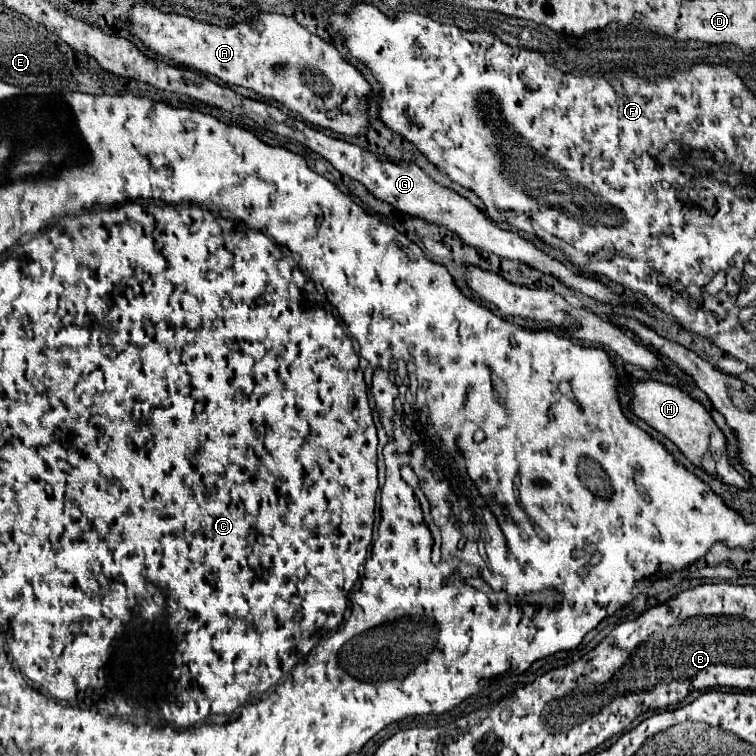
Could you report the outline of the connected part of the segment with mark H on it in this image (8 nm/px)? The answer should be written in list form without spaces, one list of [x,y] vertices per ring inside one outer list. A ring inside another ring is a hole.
[[[636,380],[636,382],[632,382],[632,394],[630,394],[628,408],[636,418],[640,418],[648,426],[652,426],[660,434],[664,434],[668,440],[672,440],[694,466],[700,466],[700,456],[706,450],[710,450],[712,458],[716,462],[716,476],[722,482],[734,484],[738,488],[748,486],[746,480],[728,462],[728,456],[724,450],[726,438],[724,438],[722,430],[716,426],[716,422],[712,420],[708,410],[698,400],[688,396],[684,390],[680,390],[678,386],[670,386],[670,384],[656,382],[656,380]]]

